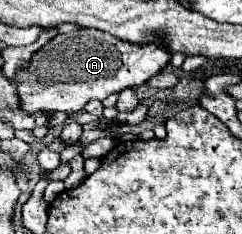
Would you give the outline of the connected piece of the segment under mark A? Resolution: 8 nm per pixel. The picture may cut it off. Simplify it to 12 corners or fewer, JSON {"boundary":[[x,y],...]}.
{"boundary":[[56,35],[18,71],[26,113],[78,113],[170,63],[162,45]]}

